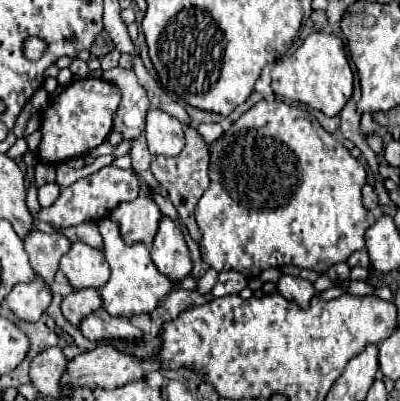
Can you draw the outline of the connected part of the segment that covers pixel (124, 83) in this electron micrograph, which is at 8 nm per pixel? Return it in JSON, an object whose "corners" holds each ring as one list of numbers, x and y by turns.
{"corners":[[115,66,103,72,103,78,117,84,123,98,113,118,113,130,121,132,123,140,135,140,145,130,145,114,149,110,149,98,143,86,137,82,133,70]]}

